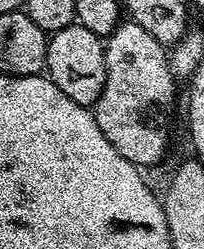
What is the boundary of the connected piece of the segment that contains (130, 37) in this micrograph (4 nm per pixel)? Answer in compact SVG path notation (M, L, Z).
M124 20L108 35L104 55L106 84L94 107L98 128L130 164L141 168L156 166L168 150L168 129L176 106L178 78L172 73L169 51L146 28Z

